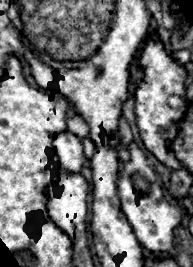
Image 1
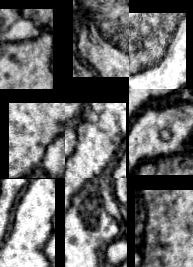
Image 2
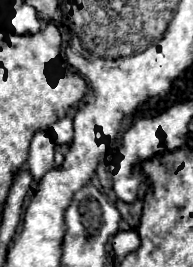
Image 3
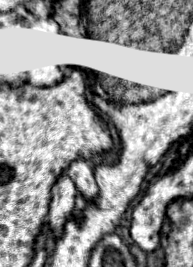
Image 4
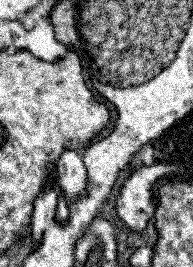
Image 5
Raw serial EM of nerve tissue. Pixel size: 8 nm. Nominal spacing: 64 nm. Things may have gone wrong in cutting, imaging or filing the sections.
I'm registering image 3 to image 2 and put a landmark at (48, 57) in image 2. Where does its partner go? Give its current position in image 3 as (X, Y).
(54, 44)

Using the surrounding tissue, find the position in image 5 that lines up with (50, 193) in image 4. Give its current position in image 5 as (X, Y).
(40, 171)

